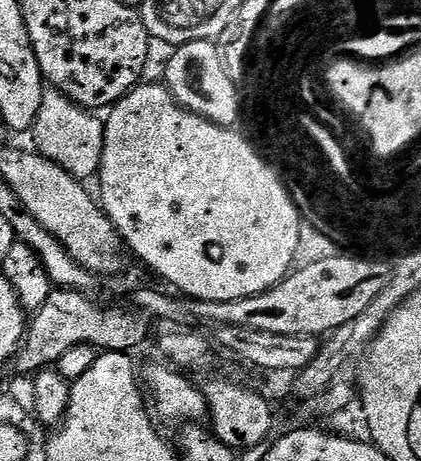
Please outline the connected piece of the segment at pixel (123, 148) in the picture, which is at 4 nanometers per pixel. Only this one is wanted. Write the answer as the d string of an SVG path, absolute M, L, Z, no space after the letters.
M139 84L133 90L128 91L121 100L109 107L104 118L106 131L104 132L104 152L102 153L102 169L100 171L100 179L102 178L100 205L106 215L110 217L110 222L117 230L119 239L144 265L151 266L164 281L171 282L178 290L183 290L188 296L187 299L194 300L192 298L196 298L195 300L199 303L223 302L224 300L240 300L248 296L256 296L270 290L287 274L291 273L292 267L295 265L294 257L298 254L298 245L302 242L304 219L294 207L286 183L282 181L278 171L270 165L269 161L259 151L258 155L237 134L239 132L237 129L218 126L214 122L209 122L207 118L200 117L199 114L185 110L165 85L146 85Z

